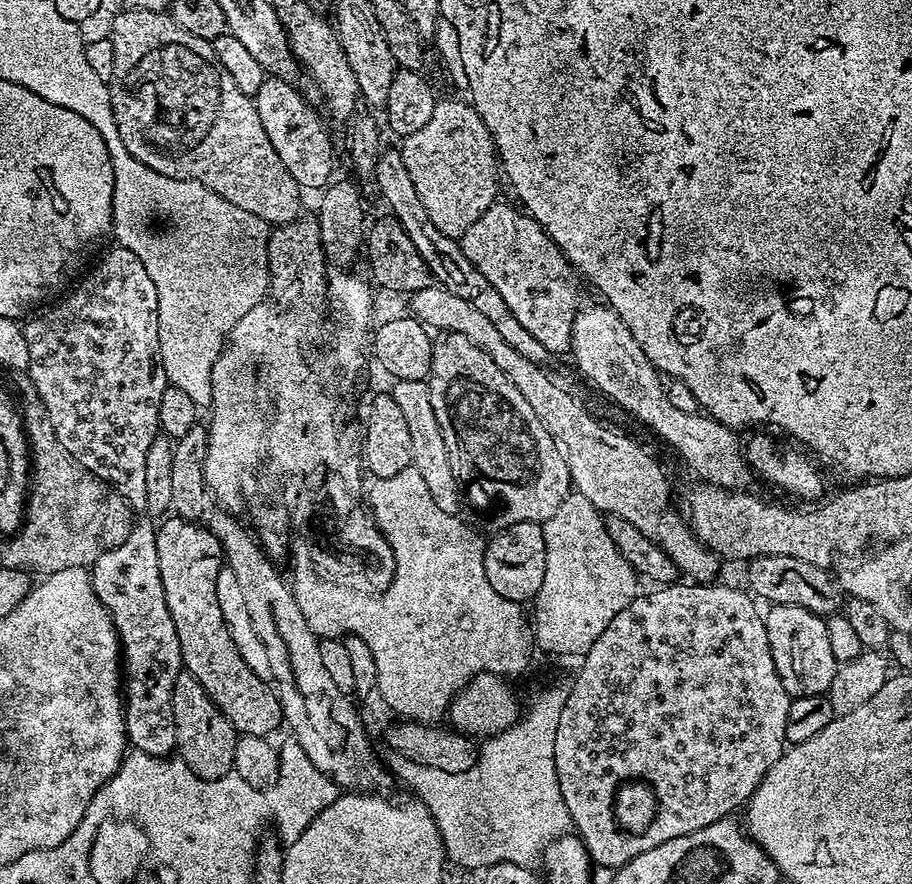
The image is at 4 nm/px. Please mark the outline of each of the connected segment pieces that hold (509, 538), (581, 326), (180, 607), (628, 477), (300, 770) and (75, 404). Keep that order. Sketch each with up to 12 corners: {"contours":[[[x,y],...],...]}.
{"contours":[[[514,522],[484,545],[490,586],[523,605],[546,574],[546,538]],[[603,303],[576,313],[570,356],[705,484],[754,480],[733,429],[677,410],[662,373]],[[203,523],[156,528],[183,667],[240,736],[284,724],[222,618],[224,552]],[[433,286],[411,315],[462,334],[518,386],[572,487],[626,518],[689,581],[718,557],[672,509],[663,466],[599,424],[470,302]],[[293,737],[279,745],[265,822],[285,845],[340,795]],[[112,246],[23,325],[58,442],[133,505],[170,387]]]}

